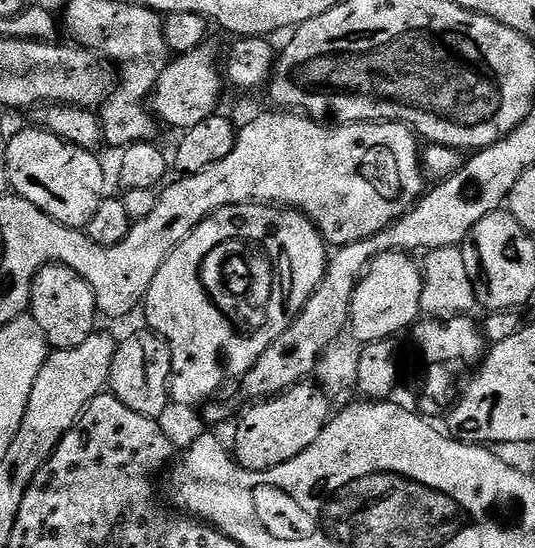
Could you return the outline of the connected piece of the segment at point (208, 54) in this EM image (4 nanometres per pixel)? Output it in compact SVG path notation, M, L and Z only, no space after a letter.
M212 45L170 58L153 90L151 110L164 126L166 123L169 127L178 127L178 132L187 132L199 125L199 121L207 121L207 117L218 110L221 83L223 87L223 79L219 74L219 55L217 59L217 51Z

